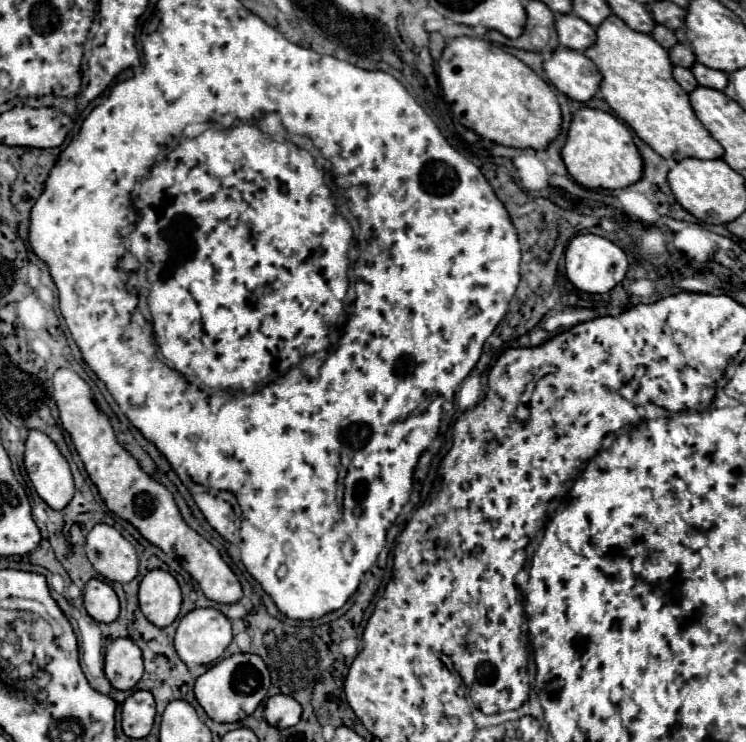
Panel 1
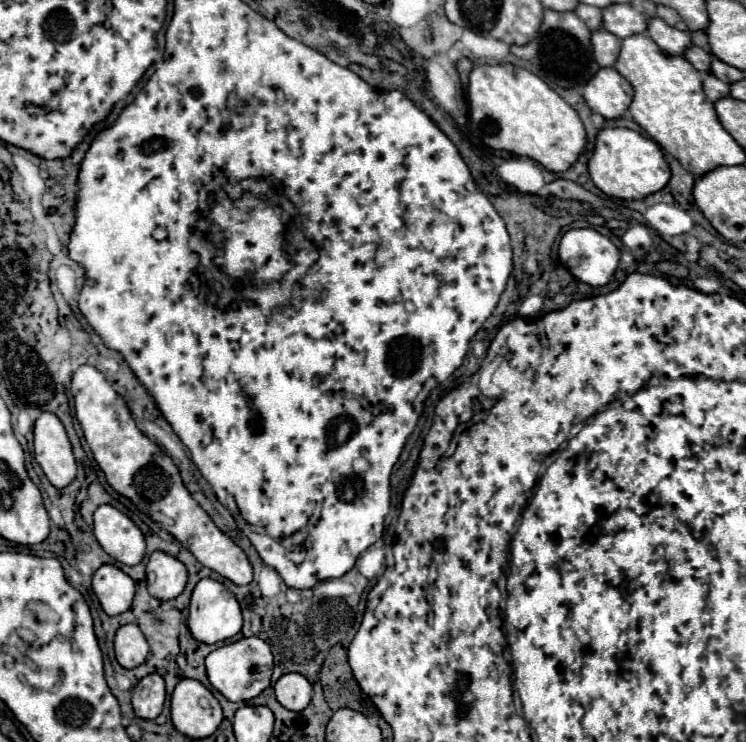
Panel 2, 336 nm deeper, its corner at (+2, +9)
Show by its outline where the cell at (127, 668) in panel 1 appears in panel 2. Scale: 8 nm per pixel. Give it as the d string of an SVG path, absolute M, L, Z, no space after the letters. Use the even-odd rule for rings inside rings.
M126 624L114 638L116 660L122 668L136 668L148 656L148 642L136 624Z

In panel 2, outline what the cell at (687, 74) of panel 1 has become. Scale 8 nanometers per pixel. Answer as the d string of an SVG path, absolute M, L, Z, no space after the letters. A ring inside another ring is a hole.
M706 74L706 76L704 76L702 88L704 88L704 94L706 94L706 98L708 98L710 102L716 102L716 100L720 100L720 98L724 98L724 96L730 94L728 84L726 84L726 82L720 82L714 74Z

